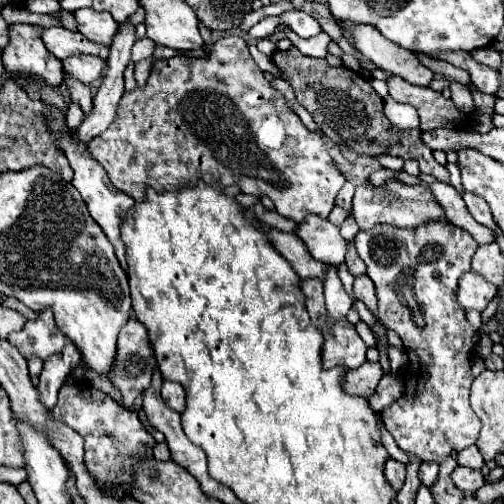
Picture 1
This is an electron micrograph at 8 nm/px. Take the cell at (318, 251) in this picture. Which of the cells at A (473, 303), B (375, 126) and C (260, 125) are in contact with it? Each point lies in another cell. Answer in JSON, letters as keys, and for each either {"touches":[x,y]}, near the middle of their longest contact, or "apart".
{"A":"apart","B":"apart","C":{"touches":[315,215]}}

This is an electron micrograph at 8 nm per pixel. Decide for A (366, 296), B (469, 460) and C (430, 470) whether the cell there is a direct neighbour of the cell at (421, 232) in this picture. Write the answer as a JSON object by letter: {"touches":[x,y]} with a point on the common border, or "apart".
{"A":{"touches":[377,300]},"B":{"touches":[466,447]},"C":{"touches":[430,461]}}

